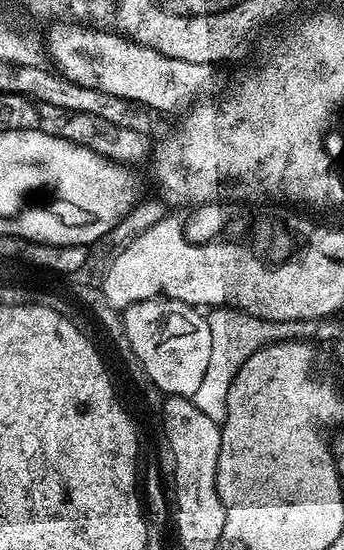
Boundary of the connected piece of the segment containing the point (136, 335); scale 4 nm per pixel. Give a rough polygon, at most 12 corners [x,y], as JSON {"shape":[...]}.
{"shape":[[159,296],[123,335],[162,394],[192,398],[211,359],[200,308]]}

